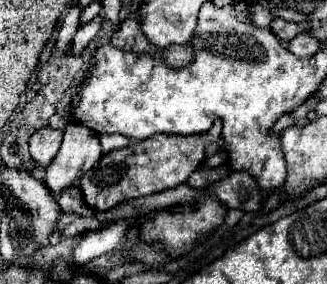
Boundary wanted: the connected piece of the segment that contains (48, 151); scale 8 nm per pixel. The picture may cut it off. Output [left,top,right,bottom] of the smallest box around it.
[29,128,63,168]

